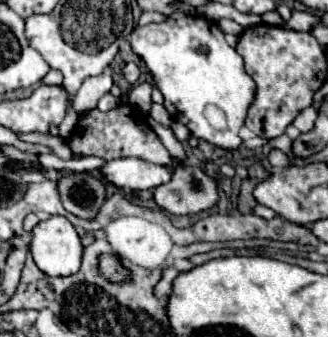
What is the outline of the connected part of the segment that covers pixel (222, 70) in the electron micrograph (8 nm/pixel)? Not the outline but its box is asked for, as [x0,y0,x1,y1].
[130,16,256,150]

